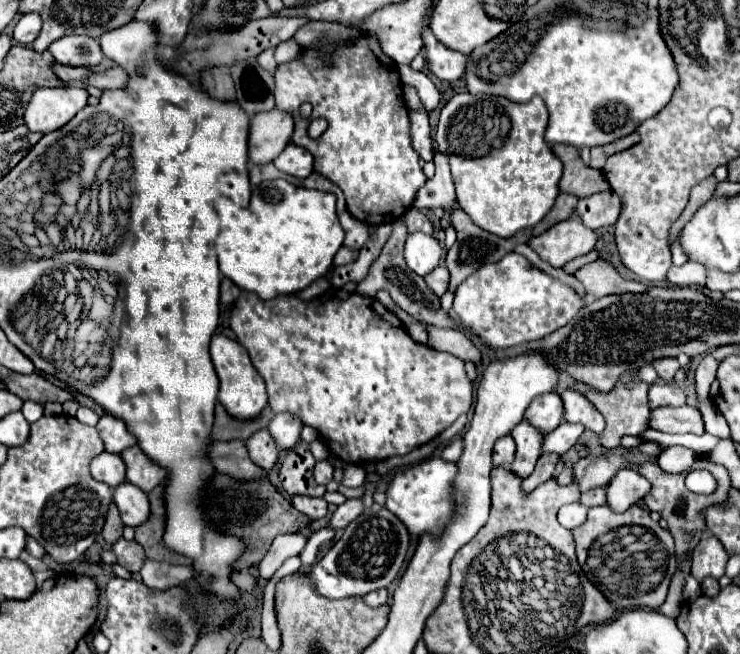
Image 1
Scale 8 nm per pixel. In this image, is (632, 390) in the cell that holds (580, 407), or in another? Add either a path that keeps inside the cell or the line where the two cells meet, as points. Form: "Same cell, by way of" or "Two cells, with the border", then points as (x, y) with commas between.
Two cells, with the border (584, 395), (594, 405), (594, 408), (597, 409), (597, 411), (601, 413), (601, 415), (605, 418), (605, 429), (603, 429), (601, 433), (597, 434)

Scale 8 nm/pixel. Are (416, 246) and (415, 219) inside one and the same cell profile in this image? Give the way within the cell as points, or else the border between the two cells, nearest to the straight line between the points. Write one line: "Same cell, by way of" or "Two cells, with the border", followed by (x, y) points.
Two cells, with the border (408, 234), (414, 232), (421, 232), (426, 233), (427, 235), (434, 236)

